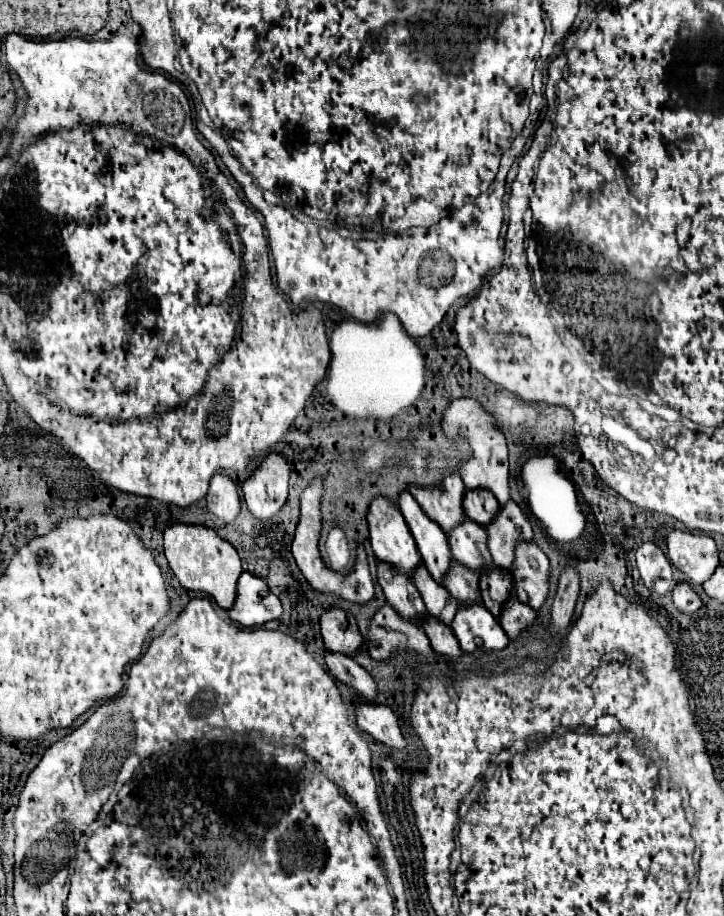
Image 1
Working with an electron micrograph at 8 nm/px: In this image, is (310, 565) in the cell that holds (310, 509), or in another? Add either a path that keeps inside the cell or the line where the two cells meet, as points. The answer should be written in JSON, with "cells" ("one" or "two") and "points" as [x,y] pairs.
{"cells":"one","points":[[311,537]]}

